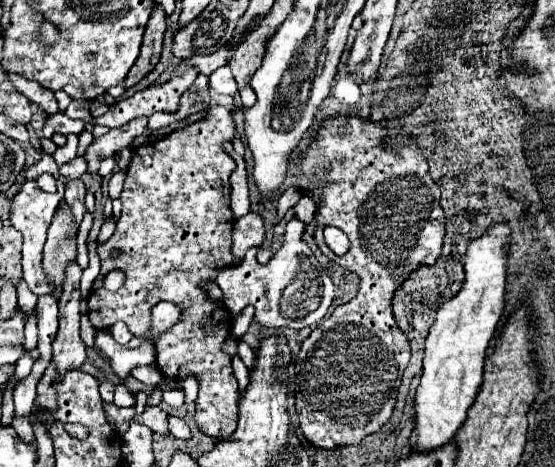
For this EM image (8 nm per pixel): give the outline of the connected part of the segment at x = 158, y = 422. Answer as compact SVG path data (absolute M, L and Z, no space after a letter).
M145 406L143 414L141 414L141 422L151 428L153 432L159 432L159 434L169 434L167 430L167 412L161 408L161 406Z

